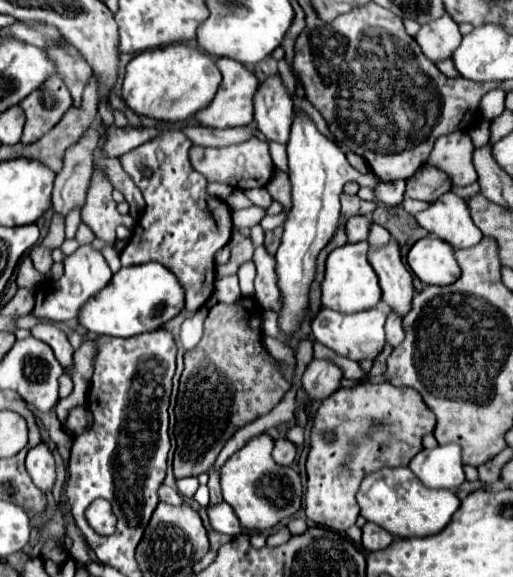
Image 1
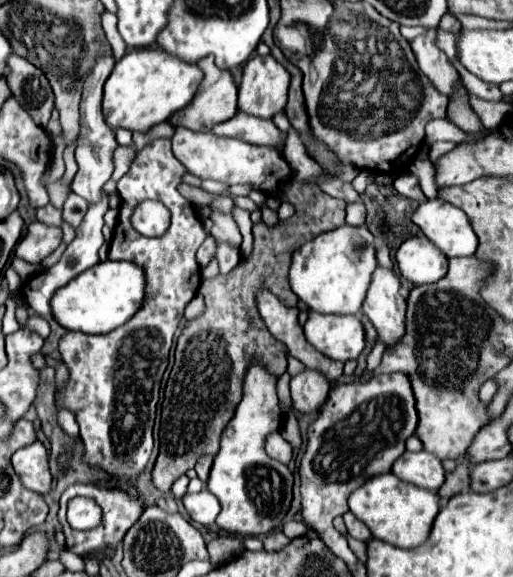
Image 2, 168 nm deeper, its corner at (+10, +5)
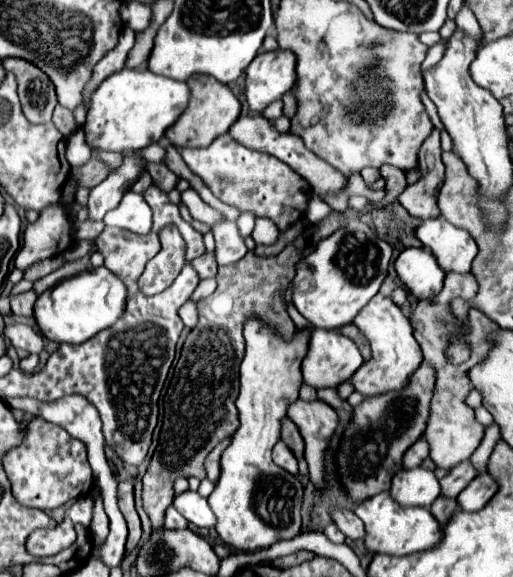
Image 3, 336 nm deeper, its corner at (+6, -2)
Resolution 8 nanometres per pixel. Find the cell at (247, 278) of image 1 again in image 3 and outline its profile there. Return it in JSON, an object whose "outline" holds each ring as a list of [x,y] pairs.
{"outline":[[[188,188],[186,192],[182,192],[182,204],[188,208],[188,212],[190,212],[190,216],[192,216],[194,220],[206,222],[208,226],[214,226],[218,220],[224,218],[218,210],[210,208],[192,188]]]}

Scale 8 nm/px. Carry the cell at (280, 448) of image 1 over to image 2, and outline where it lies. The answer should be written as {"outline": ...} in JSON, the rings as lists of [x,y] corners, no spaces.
{"outline":[[[278,431],[266,437],[266,453],[280,463],[288,463],[292,459],[292,447]]]}

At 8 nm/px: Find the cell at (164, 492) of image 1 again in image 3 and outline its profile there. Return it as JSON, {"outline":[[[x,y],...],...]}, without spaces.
{"outline":[[[170,506],[170,508],[166,510],[164,528],[168,528],[168,530],[184,530],[186,526],[188,526],[188,522],[184,520],[184,516],[182,516],[174,506]]]}

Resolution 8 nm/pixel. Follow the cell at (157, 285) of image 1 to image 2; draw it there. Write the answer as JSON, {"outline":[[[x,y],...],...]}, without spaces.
{"outline":[[[102,261],[94,269],[80,273],[76,281],[70,281],[52,297],[52,315],[70,331],[108,333],[124,325],[144,305],[144,293],[146,275],[140,265],[132,261]]]}

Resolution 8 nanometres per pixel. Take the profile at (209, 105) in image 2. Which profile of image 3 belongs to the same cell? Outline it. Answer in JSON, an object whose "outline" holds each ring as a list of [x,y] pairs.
{"outline":[[[194,74],[188,80],[188,88],[190,88],[188,108],[180,114],[176,124],[172,124],[168,128],[166,138],[176,148],[184,148],[184,146],[204,148],[204,146],[210,146],[218,136],[226,134],[230,130],[230,126],[238,120],[238,116],[240,116],[240,102],[230,92],[228,86],[224,86],[224,84],[220,84],[214,78],[204,76],[204,74]]]}

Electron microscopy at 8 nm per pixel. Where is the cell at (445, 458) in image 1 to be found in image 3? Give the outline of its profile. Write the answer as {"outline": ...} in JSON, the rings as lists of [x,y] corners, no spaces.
{"outline":[[[412,468],[412,470],[400,470],[392,478],[390,496],[400,506],[426,506],[440,496],[440,484],[438,478],[428,468]]]}

